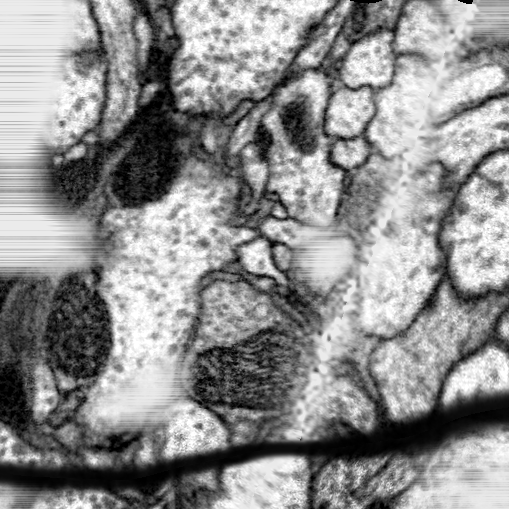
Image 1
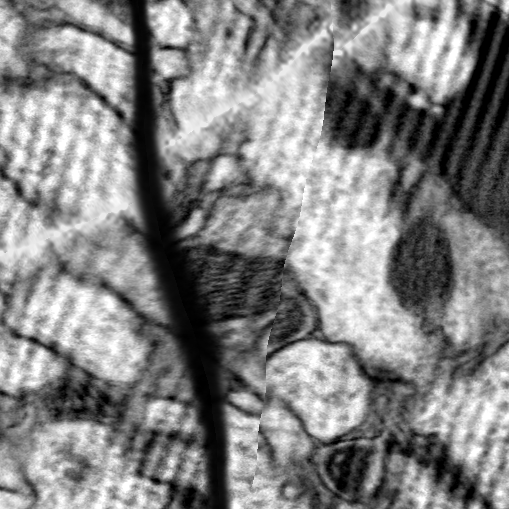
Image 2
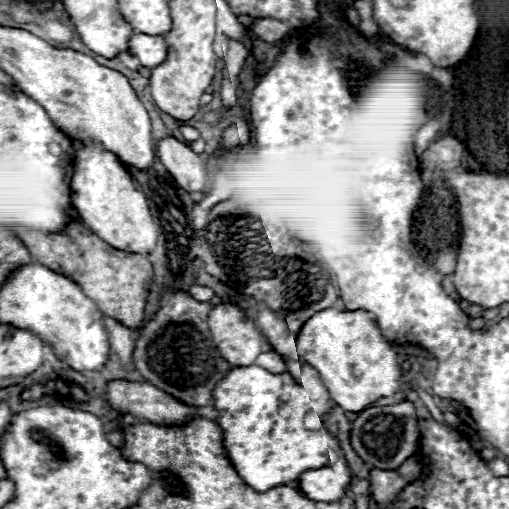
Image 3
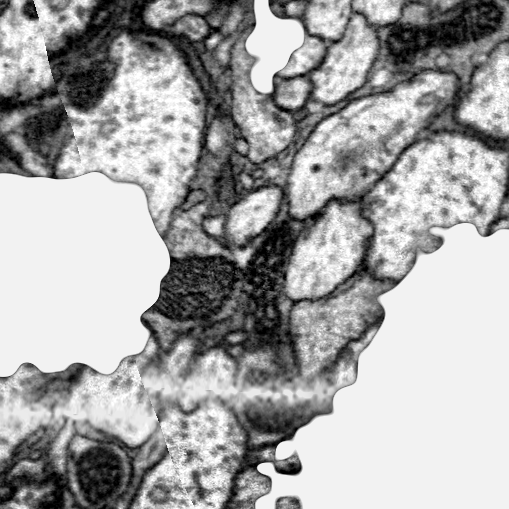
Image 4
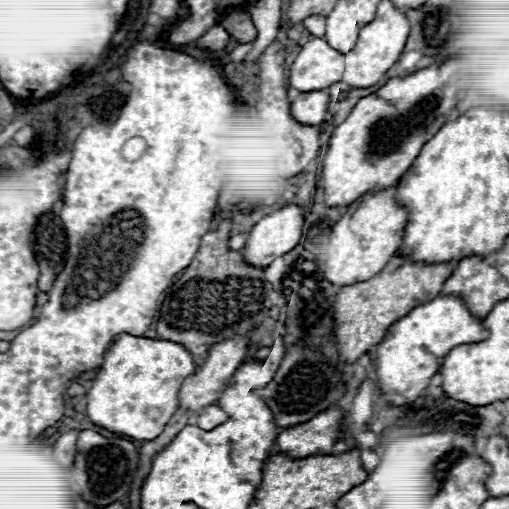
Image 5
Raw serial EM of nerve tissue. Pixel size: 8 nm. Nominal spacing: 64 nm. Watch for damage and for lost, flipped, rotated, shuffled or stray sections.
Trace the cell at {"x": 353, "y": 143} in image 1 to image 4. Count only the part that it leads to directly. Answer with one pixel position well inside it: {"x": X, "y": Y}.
{"x": 290, "y": 95}

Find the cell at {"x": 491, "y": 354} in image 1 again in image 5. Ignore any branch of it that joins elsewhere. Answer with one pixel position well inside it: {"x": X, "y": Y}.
{"x": 413, "y": 348}

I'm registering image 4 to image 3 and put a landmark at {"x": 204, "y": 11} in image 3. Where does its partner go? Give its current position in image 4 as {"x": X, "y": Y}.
{"x": 240, "y": 51}

